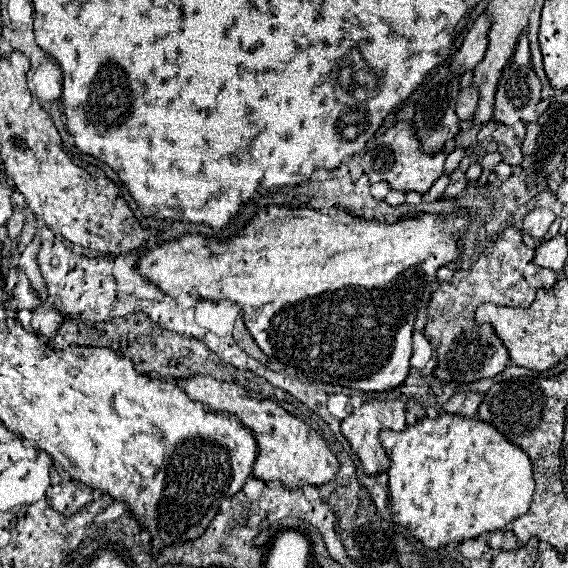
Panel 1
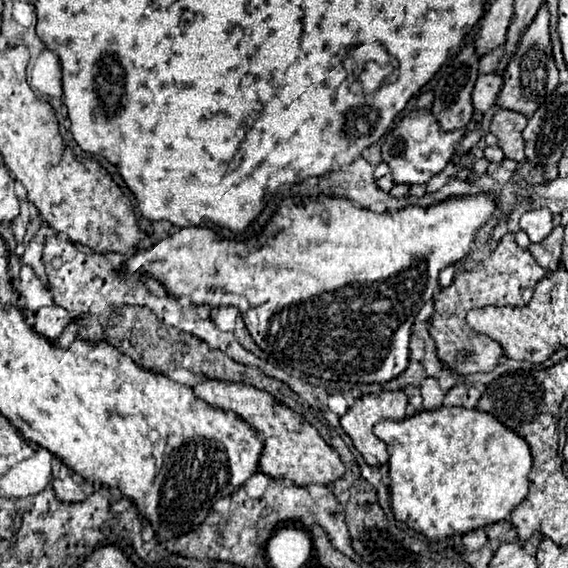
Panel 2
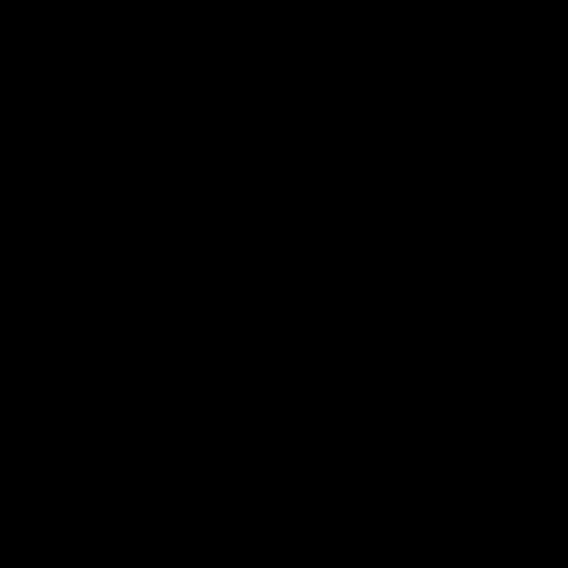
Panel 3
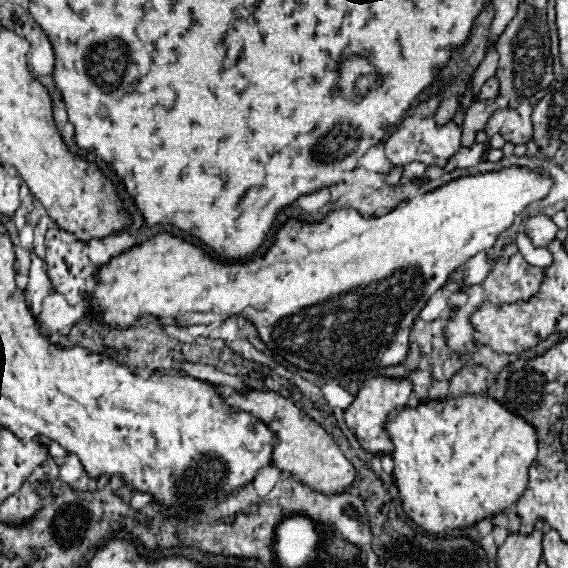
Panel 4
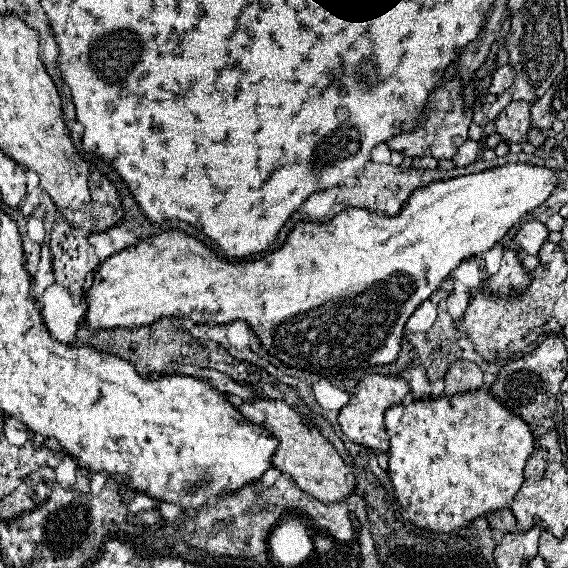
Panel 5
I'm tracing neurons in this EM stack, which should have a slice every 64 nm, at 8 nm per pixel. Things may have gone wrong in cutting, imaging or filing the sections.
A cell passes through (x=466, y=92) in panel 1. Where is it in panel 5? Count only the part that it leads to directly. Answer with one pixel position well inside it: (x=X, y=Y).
(x=503, y=77)

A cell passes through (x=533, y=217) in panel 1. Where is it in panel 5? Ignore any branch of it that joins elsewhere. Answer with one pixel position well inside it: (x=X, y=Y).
(x=533, y=234)

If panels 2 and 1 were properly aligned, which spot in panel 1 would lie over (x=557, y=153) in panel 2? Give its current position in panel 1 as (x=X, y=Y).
(x=559, y=155)

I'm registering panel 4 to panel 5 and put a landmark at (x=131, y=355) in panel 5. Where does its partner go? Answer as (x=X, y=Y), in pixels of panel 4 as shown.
(x=124, y=359)

